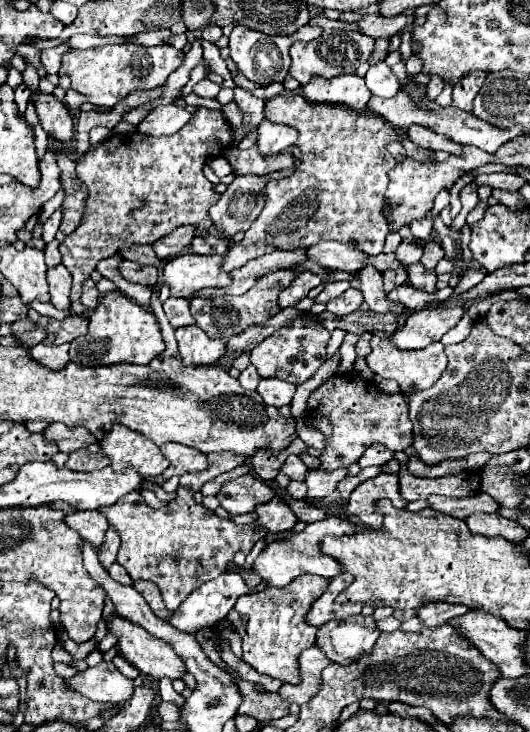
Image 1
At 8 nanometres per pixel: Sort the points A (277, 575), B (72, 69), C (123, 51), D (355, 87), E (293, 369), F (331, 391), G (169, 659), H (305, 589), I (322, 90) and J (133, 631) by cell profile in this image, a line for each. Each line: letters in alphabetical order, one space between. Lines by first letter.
A
B C
D I
E
F
G J
H

